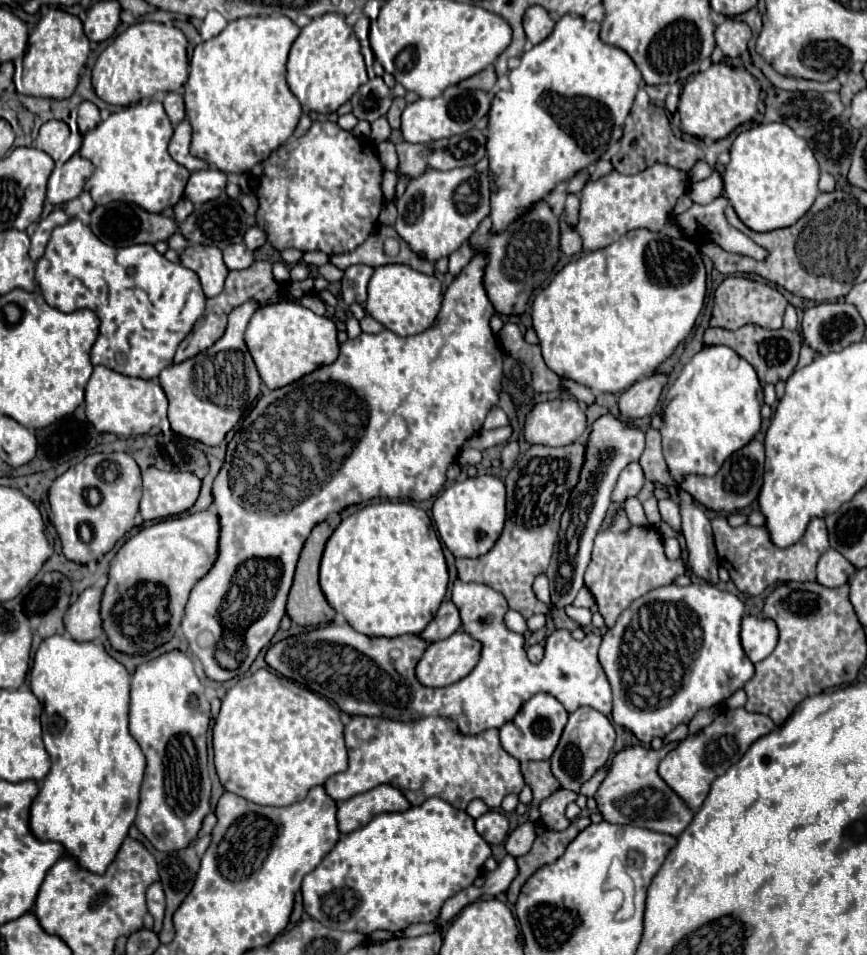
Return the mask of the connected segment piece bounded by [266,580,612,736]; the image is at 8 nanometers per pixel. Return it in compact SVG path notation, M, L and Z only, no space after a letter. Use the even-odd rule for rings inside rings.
M460 580L452 586L452 602L460 610L462 618L462 630L470 638L476 638L482 644L480 662L476 668L462 680L444 686L444 688L424 688L414 678L414 666L418 662L418 638L416 636L396 636L396 638L376 638L356 632L350 624L328 624L326 628L318 628L312 632L304 632L298 636L290 636L278 644L274 644L266 652L266 662L270 668L280 672L282 676L306 686L308 690L332 700L340 712L346 712L348 716L380 716L388 720L402 720L402 722L414 722L422 720L426 716L440 716L450 720L456 730L464 736L474 736L490 728L500 728L510 718L516 716L516 712L522 708L526 700L530 700L538 692L548 692L554 698L558 698L568 712L578 710L580 706L590 706L602 714L610 714L612 710L612 694L608 686L608 678L598 662L598 648L602 642L600 634L586 634L584 640L574 640L568 630L554 630L546 638L544 658L538 664L530 664L524 650L524 636L508 630L504 624L504 616L508 612L506 598L484 586L484 584L464 584Z

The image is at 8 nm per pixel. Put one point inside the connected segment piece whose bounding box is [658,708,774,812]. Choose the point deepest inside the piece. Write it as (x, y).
(689, 770)

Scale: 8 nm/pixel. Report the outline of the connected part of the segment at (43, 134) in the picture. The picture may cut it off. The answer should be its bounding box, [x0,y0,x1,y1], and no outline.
[34,107,84,163]

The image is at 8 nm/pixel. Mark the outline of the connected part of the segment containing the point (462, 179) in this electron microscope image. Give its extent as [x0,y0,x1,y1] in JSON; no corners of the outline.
[394,166,490,262]

